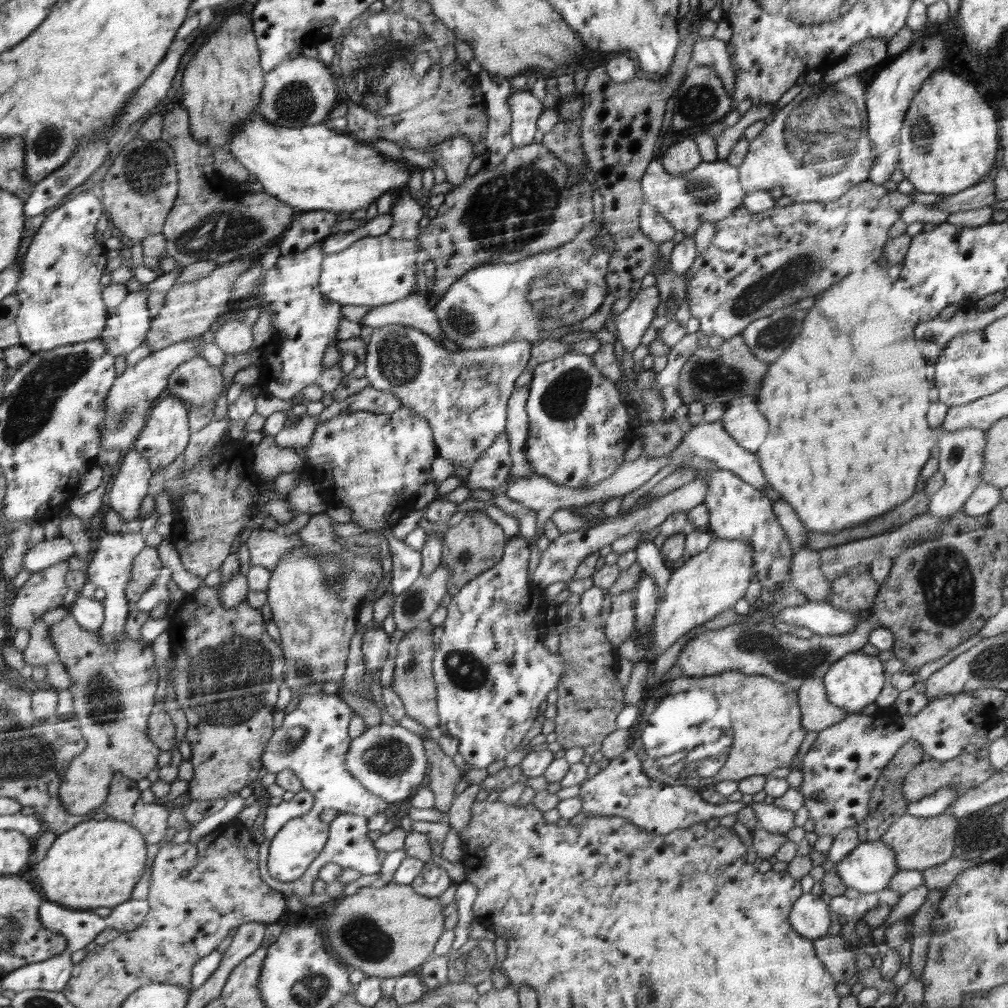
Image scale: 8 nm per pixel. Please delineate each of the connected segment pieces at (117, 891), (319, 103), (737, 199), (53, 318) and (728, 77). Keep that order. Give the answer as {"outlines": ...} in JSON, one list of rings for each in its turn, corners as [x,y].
{"outlines":[[[[95,819],[77,824],[60,834],[45,854],[44,860],[33,867],[40,891],[50,902],[68,908],[114,908],[126,902],[146,868],[144,835],[129,822],[118,819]]],[[[301,54],[292,56],[278,66],[278,70],[265,73],[262,102],[257,112],[270,123],[285,128],[302,128],[321,124],[336,104],[336,82],[322,61],[306,58]]],[[[660,156],[650,161],[649,167],[641,177],[641,189],[644,200],[653,204],[655,209],[676,230],[692,237],[702,222],[718,222],[732,214],[743,204],[746,192],[741,187],[739,172],[727,161],[702,161],[688,174],[672,176],[662,166]]],[[[82,192],[68,200],[58,209],[50,212],[33,237],[24,256],[21,273],[13,294],[20,301],[19,313],[15,323],[19,330],[19,337],[24,348],[33,353],[49,352],[60,345],[92,341],[100,336],[106,324],[106,308],[102,302],[102,286],[100,278],[106,271],[106,256],[104,246],[96,242],[94,230],[100,214],[104,212],[104,204],[92,194]]],[[[699,35],[695,36],[689,68],[693,69],[695,66],[712,67],[717,72],[722,88],[730,96],[735,87],[735,72],[728,53],[728,43],[714,37],[704,39]]]]}

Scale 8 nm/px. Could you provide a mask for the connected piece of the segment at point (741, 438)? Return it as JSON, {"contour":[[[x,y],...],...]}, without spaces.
{"contour":[[[753,397],[735,398],[721,418],[724,430],[744,450],[755,453],[768,434],[766,418],[756,410]]]}

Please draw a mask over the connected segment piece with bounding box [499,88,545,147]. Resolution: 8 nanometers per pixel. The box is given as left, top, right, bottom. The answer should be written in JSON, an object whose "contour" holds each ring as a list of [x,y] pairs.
{"contour":[[[513,88],[507,89],[505,97],[499,100],[499,107],[511,111],[512,126],[511,126],[511,141],[516,147],[521,147],[533,142],[533,138],[537,132],[537,121],[544,112],[544,105],[531,91],[519,91]]]}

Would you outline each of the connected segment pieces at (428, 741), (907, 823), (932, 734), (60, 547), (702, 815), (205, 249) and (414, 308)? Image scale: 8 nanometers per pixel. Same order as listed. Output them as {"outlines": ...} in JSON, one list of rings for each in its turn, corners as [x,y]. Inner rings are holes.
{"outlines":[[[[422,736],[423,748],[430,768],[428,783],[435,801],[433,808],[449,812],[454,798],[454,787],[464,777],[453,757],[445,755],[437,744],[435,737]]],[[[906,812],[886,829],[879,840],[896,853],[898,868],[923,871],[933,866],[940,866],[952,858],[954,834],[960,822],[949,812],[933,817],[912,816]]],[[[968,693],[946,695],[928,703],[918,714],[904,716],[897,713],[893,708],[879,707],[876,713],[860,715],[848,714],[844,720],[833,724],[818,732],[818,737],[812,744],[810,750],[803,757],[799,769],[803,774],[800,792],[803,794],[804,802],[809,812],[809,819],[814,820],[814,831],[818,836],[832,835],[833,838],[846,829],[856,828],[867,815],[870,791],[878,780],[882,769],[890,762],[900,748],[909,740],[919,742],[924,748],[924,753],[936,760],[950,760],[969,754],[986,745],[989,732],[998,724],[998,710],[990,704],[985,704],[981,699],[972,697]]],[[[66,538],[45,539],[24,554],[23,568],[31,573],[38,572],[53,564],[68,561],[73,555],[74,548]]],[[[632,745],[595,776],[581,782],[578,797],[582,799],[581,810],[586,812],[586,817],[622,817],[652,834],[672,833],[690,825],[706,823],[715,816],[722,818],[727,814],[736,814],[744,808],[742,801],[715,805],[703,799],[694,789],[652,780],[643,773],[643,766]]],[[[177,107],[164,116],[161,139],[176,152],[180,190],[169,220],[162,231],[167,238],[166,252],[182,268],[196,262],[212,261],[225,265],[240,256],[258,252],[285,232],[298,210],[266,193],[241,192],[217,170],[214,149],[199,143],[190,134],[188,110]]],[[[423,294],[410,295],[400,301],[372,307],[360,322],[360,325],[371,326],[373,329],[391,324],[405,324],[425,331],[438,343],[445,336],[436,313]]]]}

